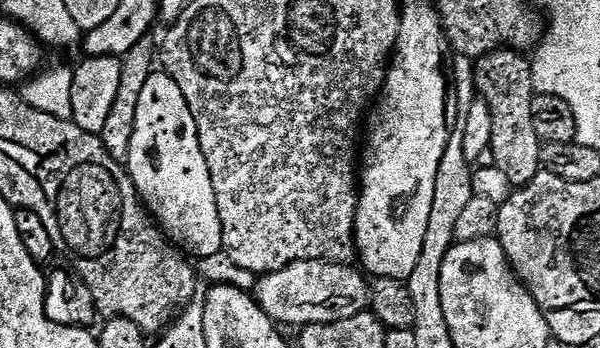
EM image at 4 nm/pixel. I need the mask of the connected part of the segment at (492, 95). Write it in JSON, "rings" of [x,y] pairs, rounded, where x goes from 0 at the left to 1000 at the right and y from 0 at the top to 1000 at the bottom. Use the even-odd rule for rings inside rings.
{"rings":[[[825,141],[807,164],[792,167],[792,264],[817,313],[817,454],[818,471],[837,491],[848,534],[865,537],[883,526],[890,503],[903,494],[900,434],[903,408],[890,376],[883,342],[888,279],[895,276],[887,247],[887,181],[872,149],[858,141]]]}

